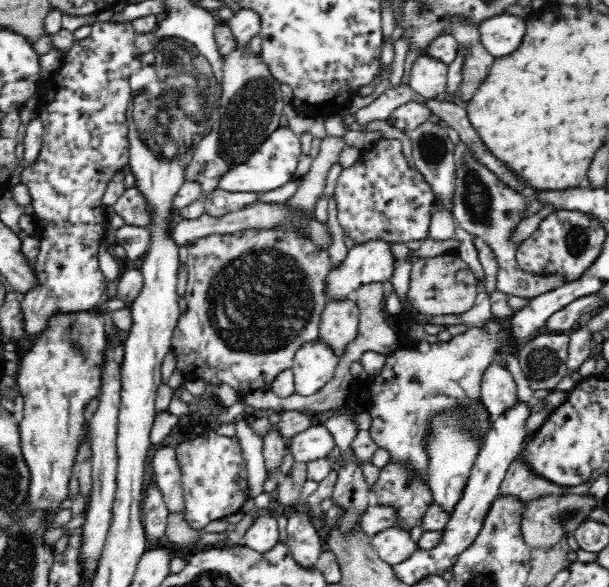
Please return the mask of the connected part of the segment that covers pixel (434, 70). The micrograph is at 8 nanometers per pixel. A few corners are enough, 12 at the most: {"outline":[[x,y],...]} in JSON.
{"outline":[[422,53],[409,81],[422,96],[449,87],[449,64]]}

